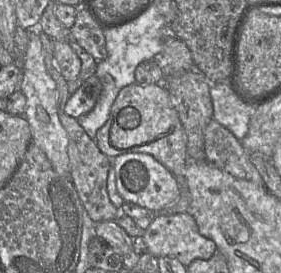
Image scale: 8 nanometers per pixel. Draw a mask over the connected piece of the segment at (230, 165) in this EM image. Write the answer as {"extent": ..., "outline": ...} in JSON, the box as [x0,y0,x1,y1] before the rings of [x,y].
{"extent":[204,119,264,185],"outline":[[[212,119],[204,131],[206,161],[234,177],[264,185],[248,152],[226,127]]]}

